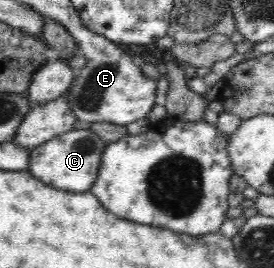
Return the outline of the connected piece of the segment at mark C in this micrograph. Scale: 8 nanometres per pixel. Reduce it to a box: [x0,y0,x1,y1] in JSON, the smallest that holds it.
[28,130,109,192]

